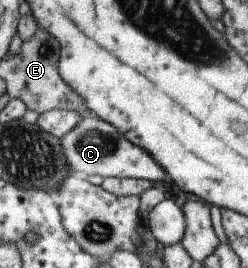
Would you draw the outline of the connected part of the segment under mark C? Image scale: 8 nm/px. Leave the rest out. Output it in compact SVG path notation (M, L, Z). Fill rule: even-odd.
M87 117L77 126L77 129L63 136L61 140L63 140L63 144L60 145L62 156L69 158L69 166L73 168L73 172L82 177L100 175L103 178L149 179L153 182L169 180L165 170L155 162L149 150L133 144L119 128L105 122L103 118Z

